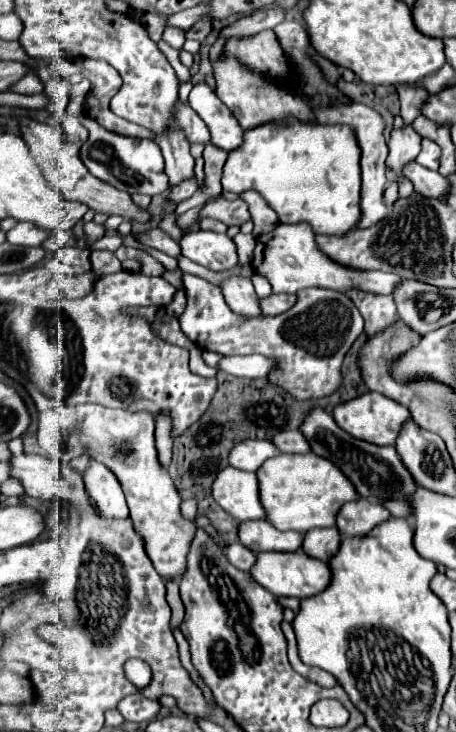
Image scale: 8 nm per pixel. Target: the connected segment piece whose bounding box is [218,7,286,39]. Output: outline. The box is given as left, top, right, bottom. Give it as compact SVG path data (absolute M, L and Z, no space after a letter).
M270 7L270 9L262 9L256 11L252 15L240 17L238 21L234 21L232 25L226 25L218 37L230 39L230 37L240 37L240 35L256 35L264 29L274 29L278 23L284 21L284 9L278 7Z

